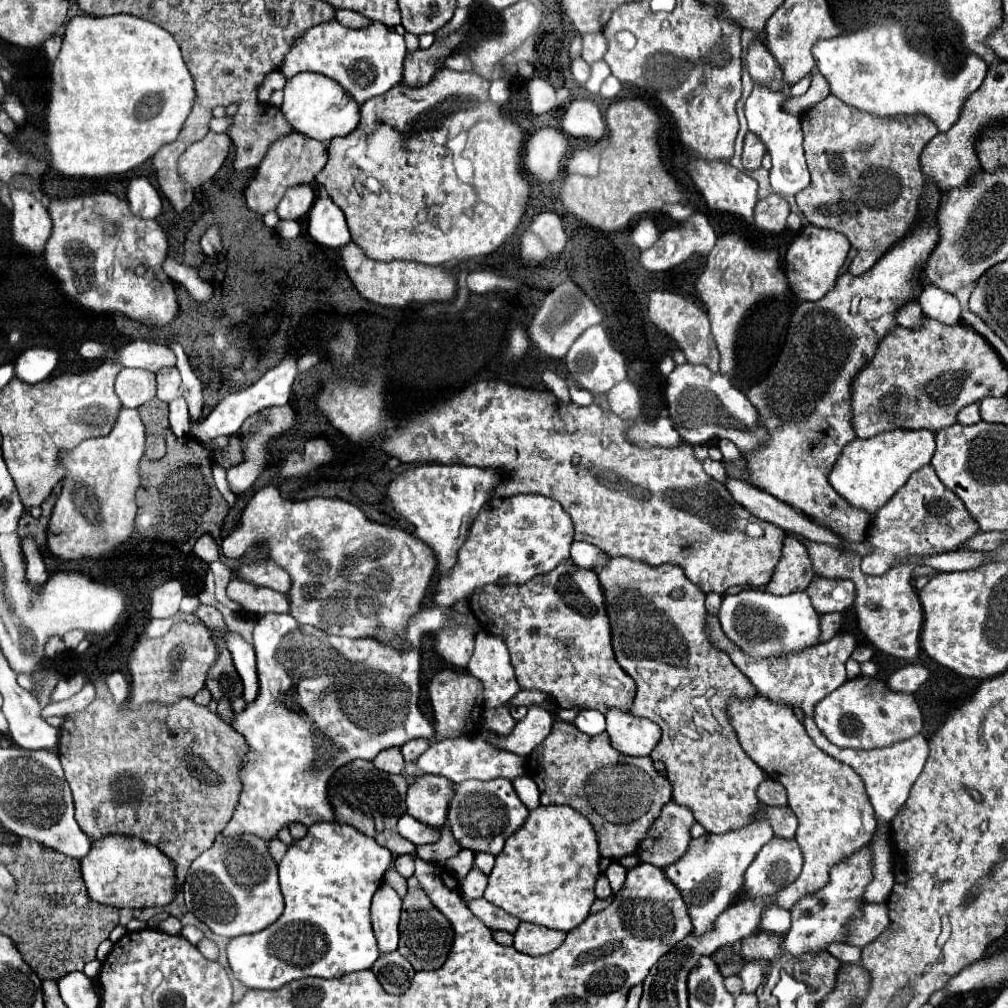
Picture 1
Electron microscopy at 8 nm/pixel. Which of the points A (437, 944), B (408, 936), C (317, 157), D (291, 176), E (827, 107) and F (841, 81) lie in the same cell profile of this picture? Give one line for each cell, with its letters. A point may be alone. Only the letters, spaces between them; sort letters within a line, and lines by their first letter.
A B
C D
E
F

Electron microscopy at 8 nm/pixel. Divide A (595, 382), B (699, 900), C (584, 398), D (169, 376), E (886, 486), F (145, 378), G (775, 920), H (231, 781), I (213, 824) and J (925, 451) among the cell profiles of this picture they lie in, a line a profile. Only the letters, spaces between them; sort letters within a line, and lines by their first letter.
A
B
C
D
E J
F
G
H I

